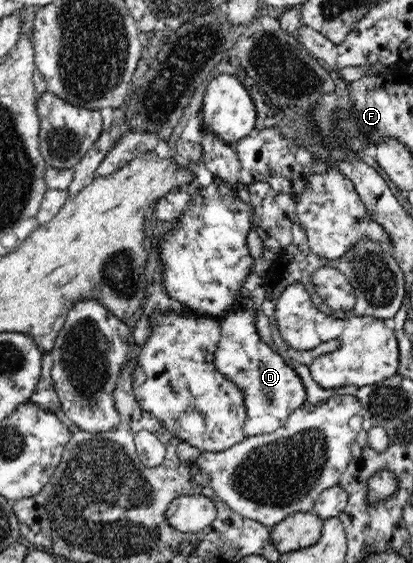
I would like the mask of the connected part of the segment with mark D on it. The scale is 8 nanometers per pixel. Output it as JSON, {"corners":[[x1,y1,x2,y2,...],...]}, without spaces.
{"corners":[[251,311,223,316,220,320,221,336,214,360,216,369,234,382,244,394,246,422,243,430,246,436,276,431,285,424,295,408,307,401,307,393,299,375,283,356,263,342,253,320,255,315]]}

